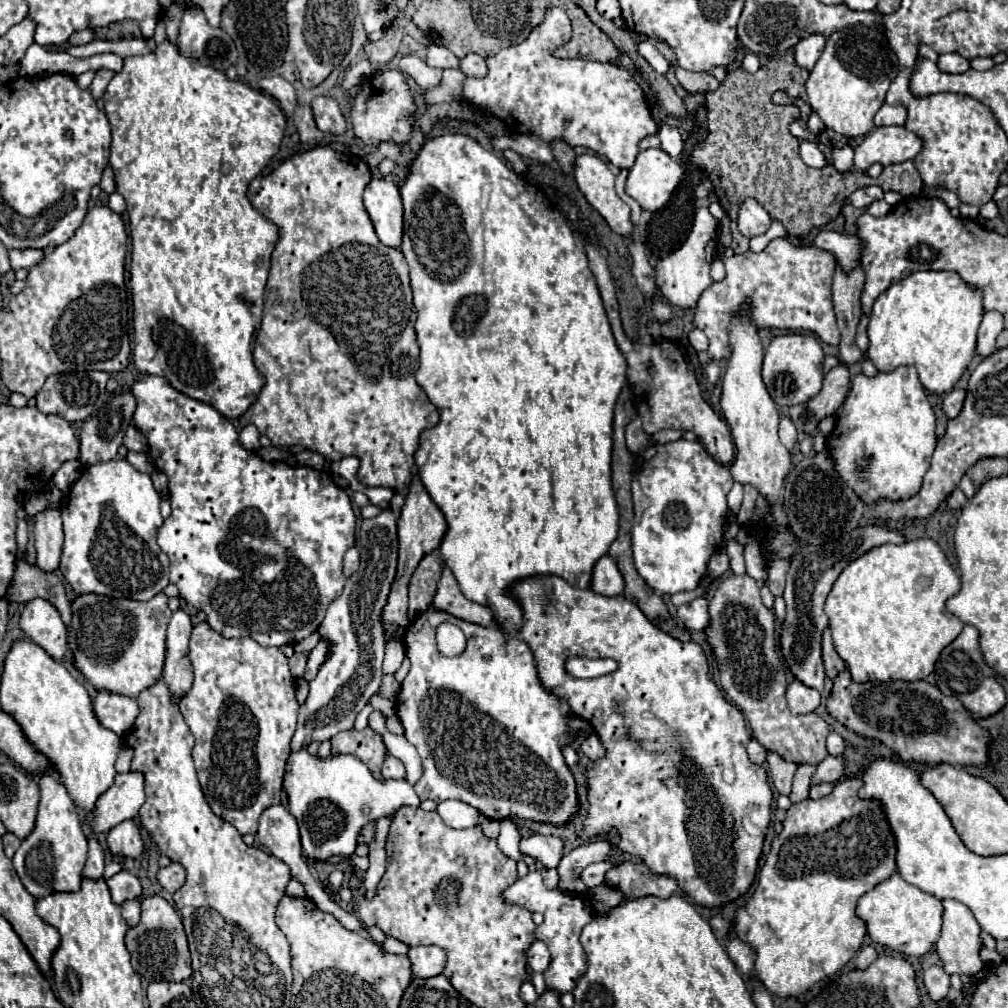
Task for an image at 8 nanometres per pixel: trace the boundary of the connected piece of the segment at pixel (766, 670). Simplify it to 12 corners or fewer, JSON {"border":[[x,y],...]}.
{"border":[[750,576],[710,590],[706,642],[752,738],[820,764],[828,724],[786,704],[774,612]]}

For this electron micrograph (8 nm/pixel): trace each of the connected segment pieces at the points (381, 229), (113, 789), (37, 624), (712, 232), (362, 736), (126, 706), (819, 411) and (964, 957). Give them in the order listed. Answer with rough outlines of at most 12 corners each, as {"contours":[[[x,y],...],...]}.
{"contours":[[[372,178],[364,208],[382,244],[402,242],[398,186]],[[118,774],[88,812],[90,830],[110,832],[136,818],[144,776]],[[42,598],[28,602],[20,628],[56,662],[68,650],[58,610]],[[698,210],[686,242],[656,266],[662,296],[694,308],[712,284],[718,220]],[[372,728],[338,732],[332,752],[356,756],[382,780],[386,748]],[[98,690],[92,706],[98,722],[118,736],[138,716],[132,698]],[[840,362],[824,376],[822,390],[790,406],[798,432],[814,434],[850,390]],[[942,900],[934,944],[946,974],[982,970],[980,926],[962,902]]]}

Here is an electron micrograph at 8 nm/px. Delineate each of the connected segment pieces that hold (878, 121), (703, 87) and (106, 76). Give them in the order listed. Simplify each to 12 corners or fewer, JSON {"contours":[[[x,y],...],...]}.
{"contours":[[[884,104],[878,110],[876,126],[902,126],[906,106]],[[676,68],[688,94],[714,92],[720,84],[712,74]],[[98,70],[90,84],[94,98],[102,98],[114,72]]]}

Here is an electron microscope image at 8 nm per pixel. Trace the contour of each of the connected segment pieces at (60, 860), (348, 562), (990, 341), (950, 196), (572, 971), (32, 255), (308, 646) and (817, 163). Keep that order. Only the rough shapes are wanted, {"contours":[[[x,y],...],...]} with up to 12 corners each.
{"contours":[[[40,778],[36,828],[14,854],[42,900],[78,892],[88,842],[66,786]],[[352,546],[344,554],[344,576],[358,570],[360,554]],[[986,312],[978,330],[976,356],[994,352],[1004,330],[1000,312]],[[928,190],[924,194],[942,198],[950,208],[962,204],[950,190]],[[530,871],[502,890],[506,904],[540,912],[550,950],[546,990],[572,992],[586,970],[578,938],[592,918],[584,896],[548,890]],[[10,250],[12,270],[28,268],[40,262],[44,252]],[[318,632],[293,644],[295,652],[309,654],[320,640]],[[806,140],[800,144],[800,156],[808,166],[826,166],[818,146]]]}

